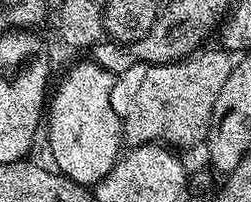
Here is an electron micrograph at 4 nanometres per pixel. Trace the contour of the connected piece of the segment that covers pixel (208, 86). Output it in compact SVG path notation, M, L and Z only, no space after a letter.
M224 49L205 50L175 63L133 63L131 69L114 78L111 105L121 119L126 144L159 143L182 149L208 140L215 97L231 77L235 59Z

